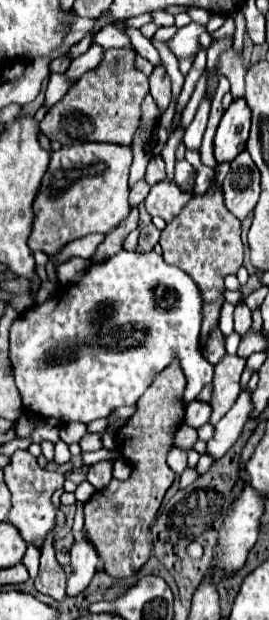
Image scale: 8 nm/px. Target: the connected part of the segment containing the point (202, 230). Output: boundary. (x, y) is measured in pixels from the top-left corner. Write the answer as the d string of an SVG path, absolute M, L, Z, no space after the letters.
M213 185L205 195L197 195L187 203L187 207L171 221L159 239L163 247L163 259L169 265L179 267L185 271L199 287L203 297L203 323L201 323L201 335L199 341L205 343L209 339L209 333L219 323L219 313L225 303L225 277L231 273L237 273L237 269L243 265L243 243L241 243L241 221L235 219L229 209L223 203L223 195Z

